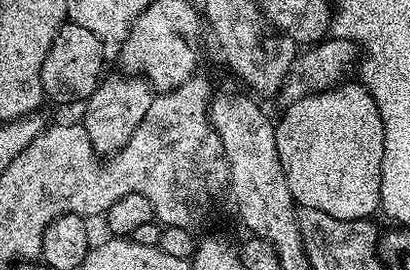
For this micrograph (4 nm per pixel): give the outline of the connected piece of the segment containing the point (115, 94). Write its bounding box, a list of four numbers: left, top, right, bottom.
[81,76,153,156]

